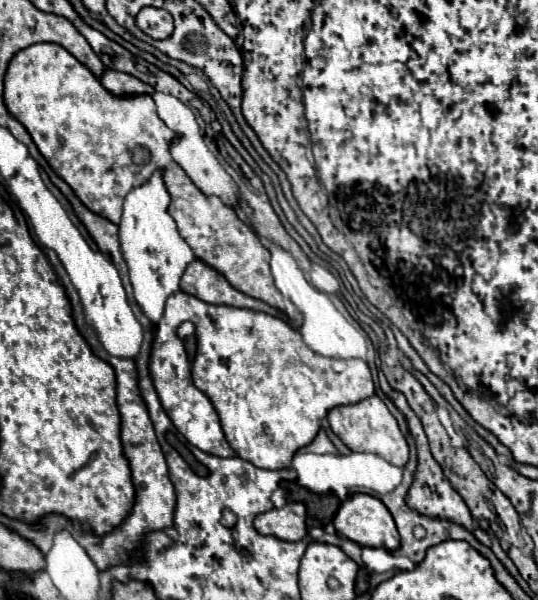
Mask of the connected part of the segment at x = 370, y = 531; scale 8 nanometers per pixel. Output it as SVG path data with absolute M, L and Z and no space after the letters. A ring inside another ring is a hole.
M355 494L351 498L347 498L341 508L337 510L333 524L337 528L339 534L343 534L345 538L357 542L359 546L369 546L369 548L385 548L385 550L397 550L401 540L399 540L399 532L397 526L393 522L391 512L387 512L387 506L369 494Z

